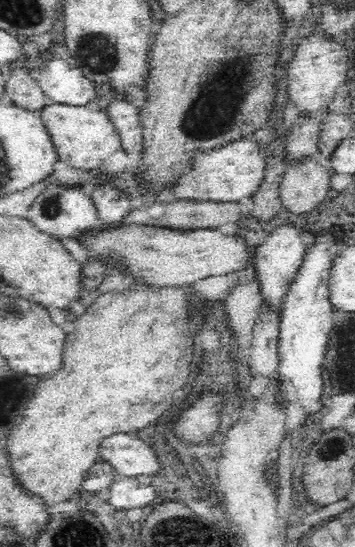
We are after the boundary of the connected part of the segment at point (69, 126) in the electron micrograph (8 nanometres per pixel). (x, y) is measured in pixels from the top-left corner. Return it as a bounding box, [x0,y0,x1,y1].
[41,103,122,172]

